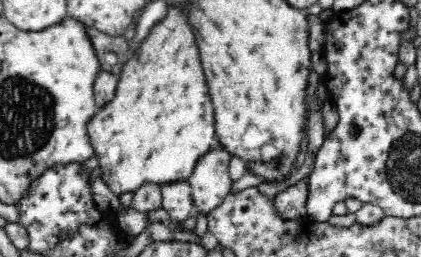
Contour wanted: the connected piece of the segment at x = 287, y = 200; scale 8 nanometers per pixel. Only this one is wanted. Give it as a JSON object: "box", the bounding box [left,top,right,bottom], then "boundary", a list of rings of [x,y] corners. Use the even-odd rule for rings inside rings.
{"box":[275,178,309,219],"boundary":[[[301,178],[293,186],[281,190],[275,198],[279,215],[287,219],[303,218],[307,215],[307,198],[309,198],[309,183],[307,178]]]}

